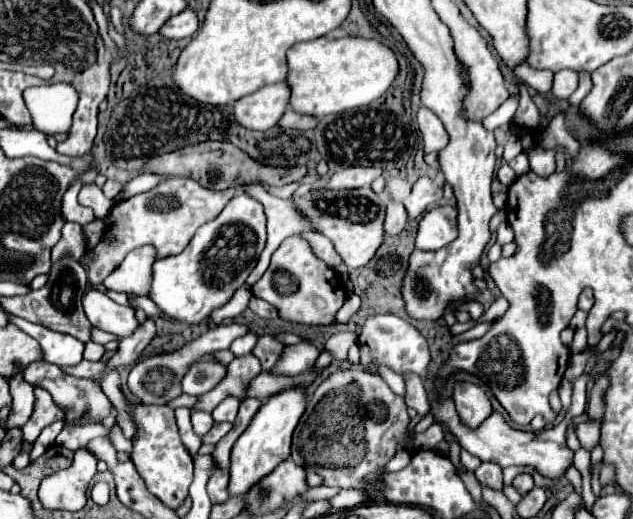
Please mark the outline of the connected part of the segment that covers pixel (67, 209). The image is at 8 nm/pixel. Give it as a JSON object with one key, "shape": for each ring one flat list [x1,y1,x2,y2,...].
{"shape":[[76,178,76,180,72,180,72,184,68,186,68,190,64,192,64,196,62,196,62,218,64,220,68,220,68,222,78,222,78,224,88,224,88,222,92,222,92,218,94,218,94,212,90,210,90,208,86,208,86,206,80,206,78,204,78,200,76,200,76,196,78,196,78,192,80,192,80,188,82,188,82,180,80,178]]}

